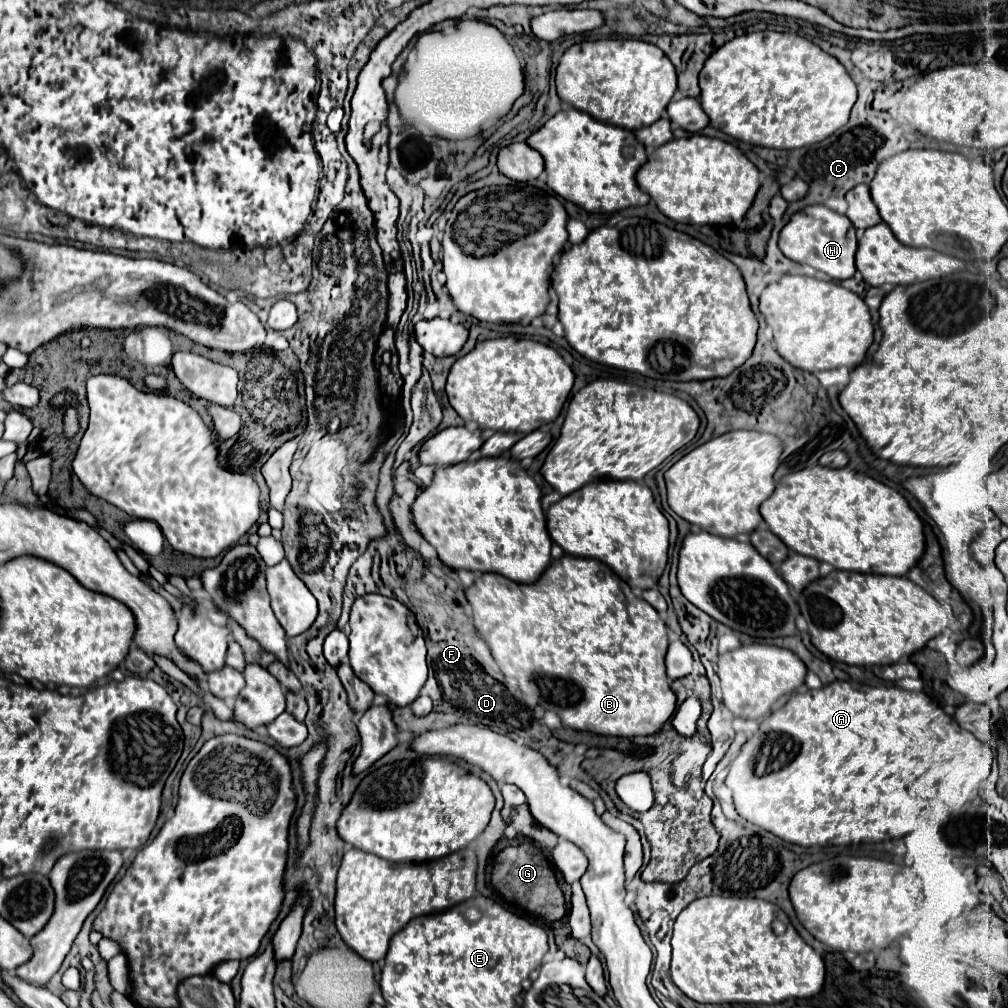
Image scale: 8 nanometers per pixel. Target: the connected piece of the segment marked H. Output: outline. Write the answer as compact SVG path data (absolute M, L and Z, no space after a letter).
M814 204L796 212L790 218L790 222L782 228L778 244L784 256L788 256L790 260L810 264L834 280L846 280L856 274L856 228L846 216L840 216L838 212L826 206Z

